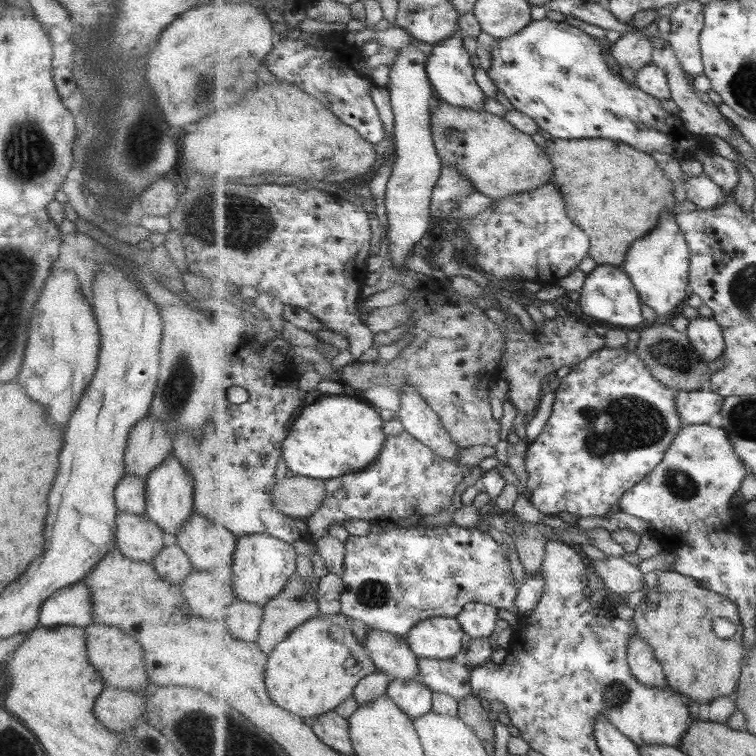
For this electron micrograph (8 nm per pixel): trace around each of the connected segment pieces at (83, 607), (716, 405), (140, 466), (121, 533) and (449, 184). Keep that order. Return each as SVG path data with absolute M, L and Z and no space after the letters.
M83 579L75 584L59 588L39 607L38 624L44 627L57 625L86 627L92 622L91 598Z
M709 389L677 392L676 406L684 425L707 424L713 414L721 413L726 400Z
M149 416L135 424L123 453L124 475L145 477L162 464L172 450L162 425Z
M118 512L115 528L113 546L131 560L151 563L168 542L163 530L145 514Z
M457 167L443 168L441 178L433 191L430 207L432 216L441 218L441 220L458 217L457 210L460 208L461 198L469 196L475 190L473 181L465 175L461 175Z

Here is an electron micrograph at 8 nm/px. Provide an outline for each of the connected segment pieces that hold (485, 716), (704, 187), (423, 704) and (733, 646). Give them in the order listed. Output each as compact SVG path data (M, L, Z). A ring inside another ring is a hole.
M467 694L459 702L459 717L467 722L485 742L495 744L495 728L489 718L489 711L481 706L481 699L478 696Z
M701 174L698 177L685 177L683 183L686 198L698 209L714 210L726 202L729 193L725 192L710 176Z
M394 678L387 695L391 697L412 719L425 716L433 710L433 691L421 680Z
M675 570L657 571L658 583L637 604L633 619L637 623L637 632L647 644L654 648L656 659L663 665L668 685L675 692L697 703L708 705L721 696L735 696L741 680L743 658L745 658L745 628L738 604L718 592L703 586L698 580L683 575ZM715 617L723 617L736 625L736 632L731 638L718 638L712 628Z

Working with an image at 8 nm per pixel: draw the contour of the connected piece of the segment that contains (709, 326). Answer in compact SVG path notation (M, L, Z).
M698 315L693 318L690 320L687 334L695 346L695 352L701 356L701 362L709 364L724 354L726 342L723 328L715 317L705 318Z

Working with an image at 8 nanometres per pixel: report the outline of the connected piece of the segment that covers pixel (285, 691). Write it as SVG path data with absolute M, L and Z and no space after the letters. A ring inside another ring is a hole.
M342 612L333 616L319 614L295 628L268 655L266 684L271 700L307 722L334 711L354 695L363 677L379 669L370 654L349 626L349 617Z

